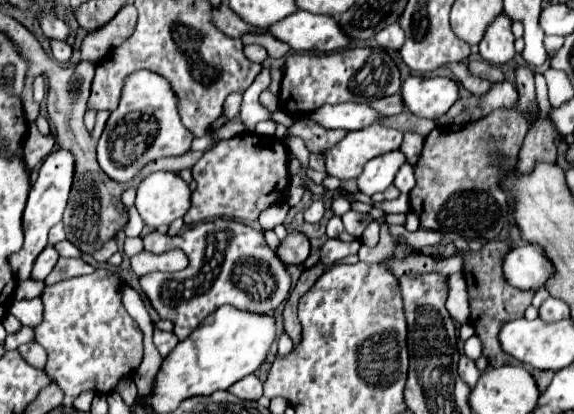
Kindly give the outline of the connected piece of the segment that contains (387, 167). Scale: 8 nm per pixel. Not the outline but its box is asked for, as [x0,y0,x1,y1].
[357,150,407,196]

